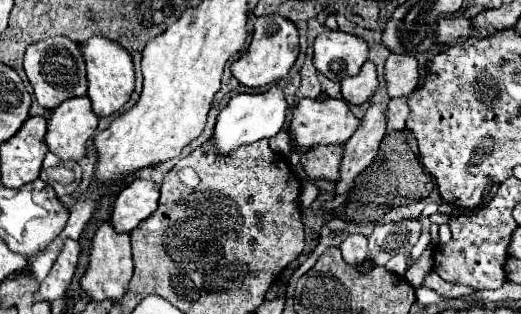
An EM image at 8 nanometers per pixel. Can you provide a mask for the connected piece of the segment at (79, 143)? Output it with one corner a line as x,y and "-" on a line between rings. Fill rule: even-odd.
87,97
65,99
53,109
45,143
61,159
79,161
87,155
87,141
95,133
99,117
93,113

